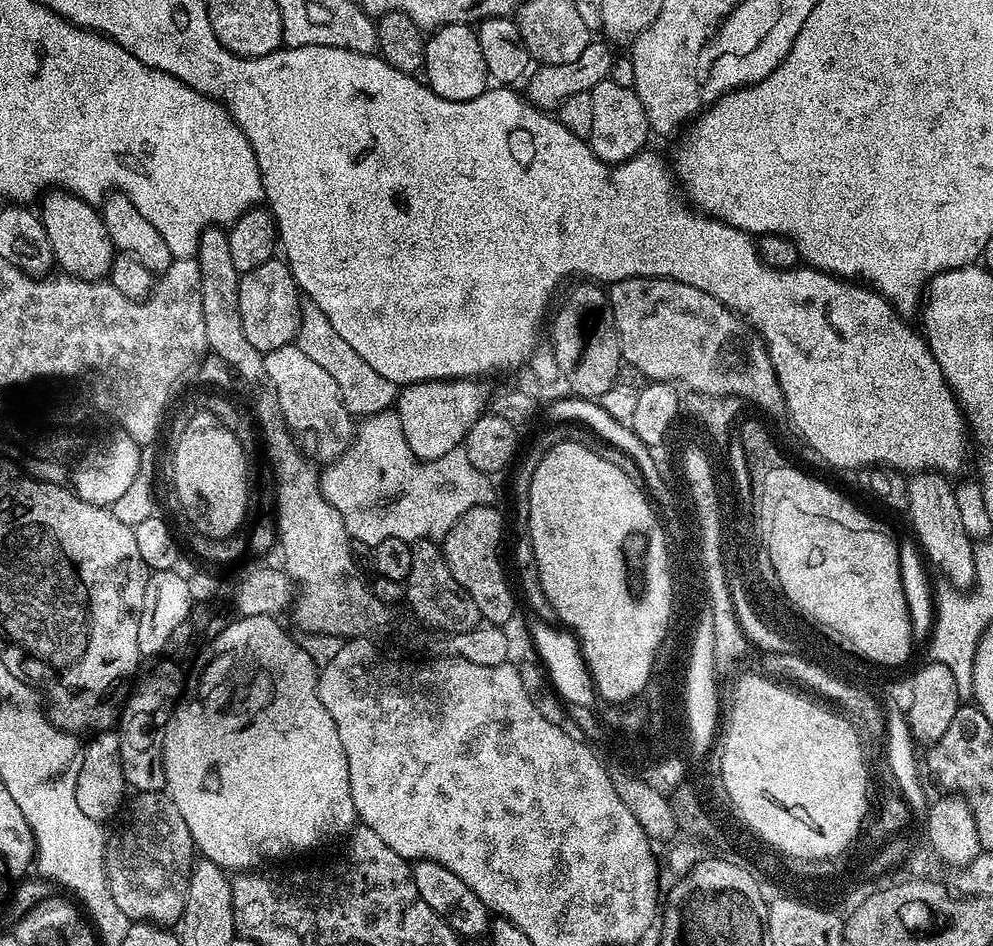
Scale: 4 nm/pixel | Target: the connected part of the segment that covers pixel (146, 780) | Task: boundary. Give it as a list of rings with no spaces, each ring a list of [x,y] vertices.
[[[161,659],[144,677],[135,681],[136,689],[124,704],[124,712],[118,716],[120,738],[120,761],[124,783],[133,793],[163,792],[166,774],[164,773],[164,728],[170,722],[172,711],[184,691],[185,677],[180,677],[180,668],[170,661]]]

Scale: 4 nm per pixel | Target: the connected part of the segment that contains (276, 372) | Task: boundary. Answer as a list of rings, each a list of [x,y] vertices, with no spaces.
[[[296,342],[278,346],[278,350],[264,353],[264,365],[268,375],[268,384],[278,398],[280,413],[293,433],[312,432],[321,461],[330,462],[328,446],[328,422],[326,416],[336,410],[336,396],[339,394],[338,383],[330,378],[316,362],[304,354]]]

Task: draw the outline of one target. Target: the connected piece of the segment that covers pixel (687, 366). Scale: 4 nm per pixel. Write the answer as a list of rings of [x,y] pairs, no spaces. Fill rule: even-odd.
[[[635,276],[634,278],[619,280],[616,284],[607,285],[606,291],[620,339],[620,354],[627,367],[629,364],[630,367],[637,368],[642,375],[648,376],[644,378],[652,382],[677,382],[676,380],[681,380],[682,383],[680,384],[693,393],[700,393],[703,396],[737,396],[738,399],[749,405],[751,405],[750,403],[757,404],[757,409],[763,410],[765,413],[776,414],[776,411],[781,411],[784,395],[780,389],[780,383],[776,380],[776,371],[772,365],[772,359],[768,357],[768,347],[764,345],[764,341],[755,331],[750,330],[749,325],[741,317],[737,316],[722,302],[718,302],[718,298],[714,298],[709,292],[703,292],[694,286],[686,286],[677,280],[659,280],[653,276]]]

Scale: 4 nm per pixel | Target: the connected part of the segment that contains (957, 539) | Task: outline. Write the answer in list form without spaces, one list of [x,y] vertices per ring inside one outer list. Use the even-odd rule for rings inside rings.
[[[927,472],[915,473],[908,480],[908,511],[907,519],[912,519],[915,539],[918,541],[931,567],[936,568],[949,580],[951,587],[956,590],[968,590],[975,585],[974,547],[973,537],[968,535],[966,526],[962,526],[962,518],[958,511],[958,498],[954,491],[954,484],[943,473]]]

